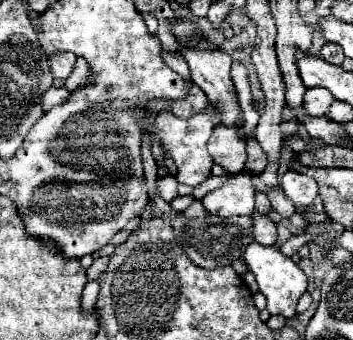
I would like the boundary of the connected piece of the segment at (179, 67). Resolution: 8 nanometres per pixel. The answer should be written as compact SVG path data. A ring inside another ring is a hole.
M162 49L162 59L164 59L164 63L166 63L166 65L170 65L176 73L180 73L180 75L182 75L182 77L186 77L186 79L190 79L188 65L186 65L186 61L184 61L178 53L170 53L170 51Z

